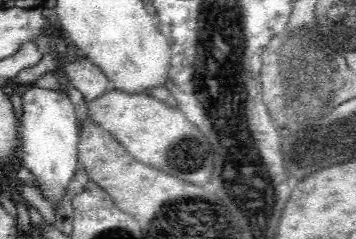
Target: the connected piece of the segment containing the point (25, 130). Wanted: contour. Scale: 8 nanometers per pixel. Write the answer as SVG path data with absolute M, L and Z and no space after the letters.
M29 84L21 95L23 114L20 117L21 134L24 143L24 165L36 176L40 182L38 188L54 207L62 200L66 187L78 166L77 146L78 130L76 123L76 107L69 96L63 90L40 88Z

